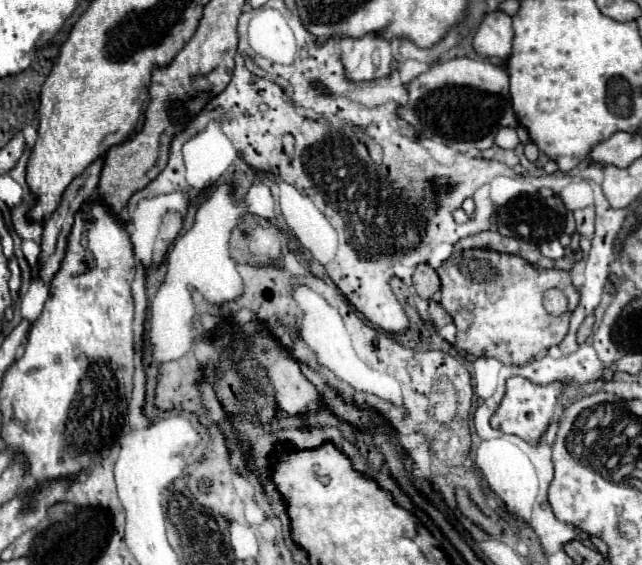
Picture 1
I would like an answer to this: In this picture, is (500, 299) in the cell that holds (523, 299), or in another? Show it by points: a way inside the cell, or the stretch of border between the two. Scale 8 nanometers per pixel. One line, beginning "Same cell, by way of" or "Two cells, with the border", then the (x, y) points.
Same cell, by way of (512, 302)

